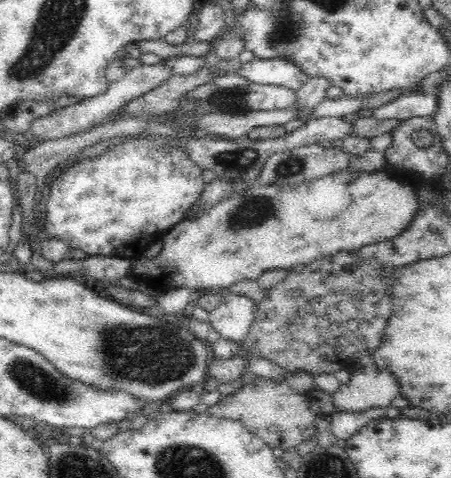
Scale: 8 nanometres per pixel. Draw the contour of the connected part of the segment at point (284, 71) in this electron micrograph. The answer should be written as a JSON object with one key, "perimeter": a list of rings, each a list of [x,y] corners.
{"perimeter":[[[283,58],[253,59],[241,65],[234,72],[225,71],[221,74],[238,75],[249,82],[275,84],[296,92],[308,79],[291,60]]]}

